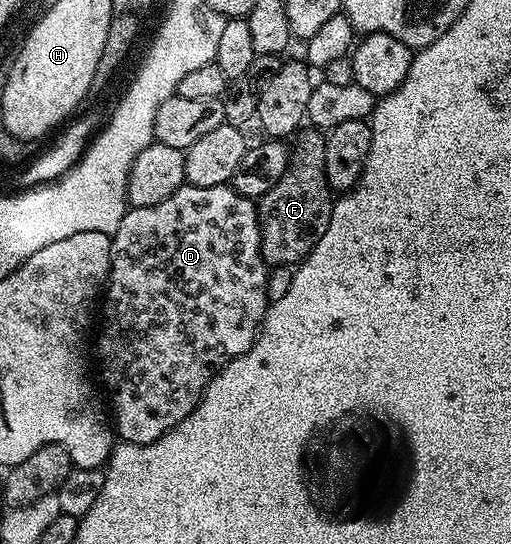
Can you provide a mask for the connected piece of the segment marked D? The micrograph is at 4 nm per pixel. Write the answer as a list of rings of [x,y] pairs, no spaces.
[[[188,183],[181,186],[163,203],[151,207],[130,208],[123,215],[119,227],[112,233],[111,267],[109,279],[103,290],[103,309],[105,305],[105,326],[97,337],[97,361],[101,364],[101,381],[109,392],[109,401],[113,404],[111,421],[115,433],[122,442],[130,445],[146,445],[171,431],[199,402],[209,380],[216,375],[231,359],[243,355],[257,340],[257,330],[265,320],[265,311],[271,304],[269,297],[269,273],[261,254],[261,232],[257,218],[257,206],[252,200],[239,195],[229,185],[219,187],[195,187]]]

